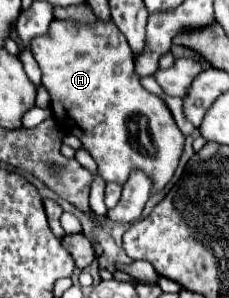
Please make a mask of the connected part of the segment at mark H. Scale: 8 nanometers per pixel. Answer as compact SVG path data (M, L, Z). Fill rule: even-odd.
M55 19L49 25L49 31L33 41L33 55L43 73L41 83L51 95L53 117L57 121L71 119L77 125L81 139L87 139L81 143L99 165L99 177L105 183L123 185L129 179L131 171L139 169L147 177L151 177L151 195L163 191L179 165L185 137L177 129L165 101L141 87L139 75L133 71L133 51L129 49L125 35L115 27L115 23L105 25L103 21L97 21L93 25L75 25L71 21Z

